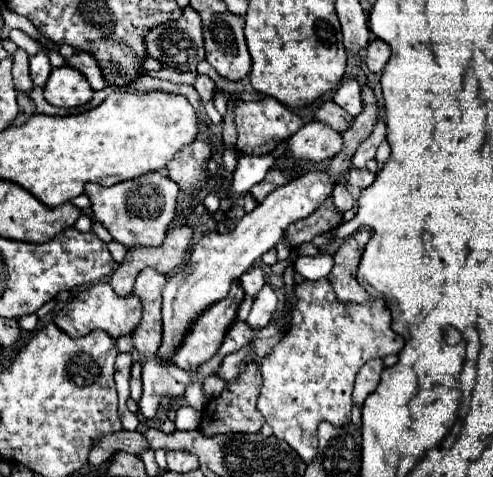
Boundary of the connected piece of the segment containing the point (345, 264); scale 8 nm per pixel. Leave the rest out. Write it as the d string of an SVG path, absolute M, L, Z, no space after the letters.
M361 228L353 236L349 236L333 256L335 264L333 264L333 270L327 278L333 286L339 302L359 302L359 304L363 304L369 298L369 294L355 280L361 254L363 254L369 238L371 238L371 232L367 228Z

